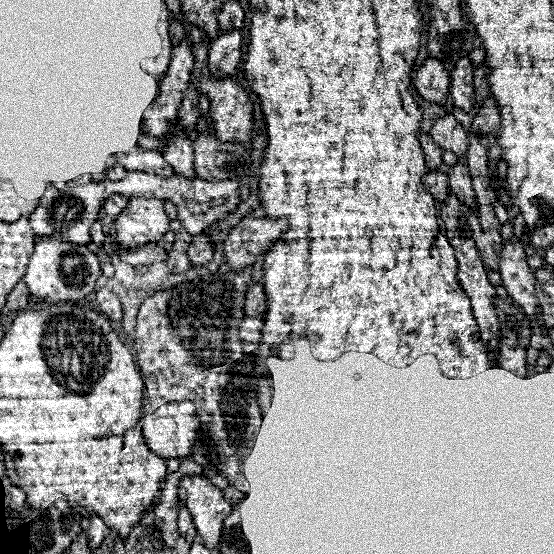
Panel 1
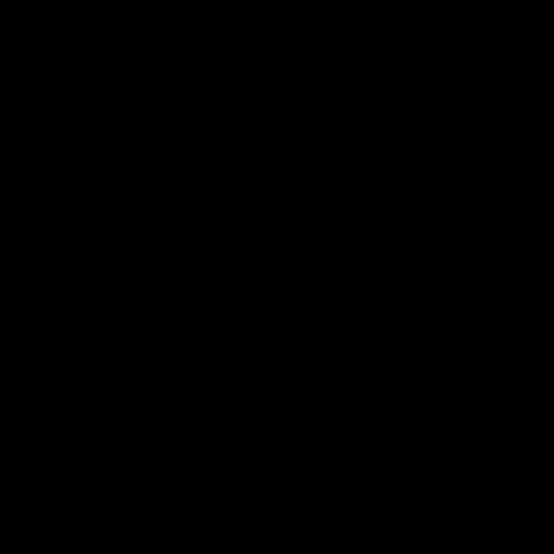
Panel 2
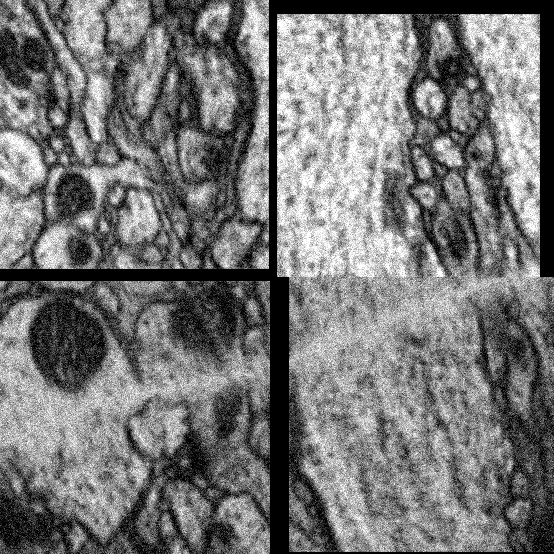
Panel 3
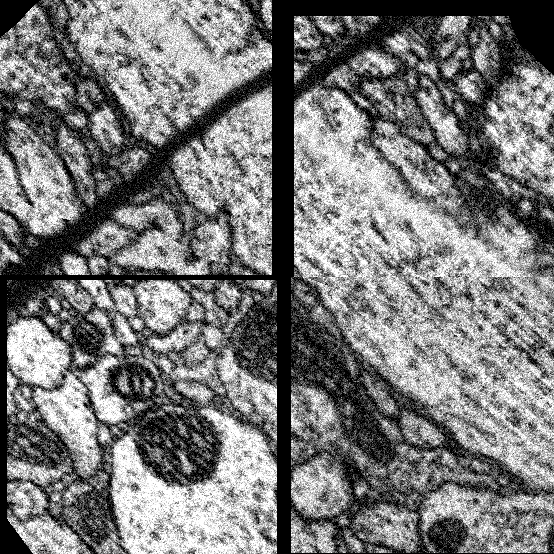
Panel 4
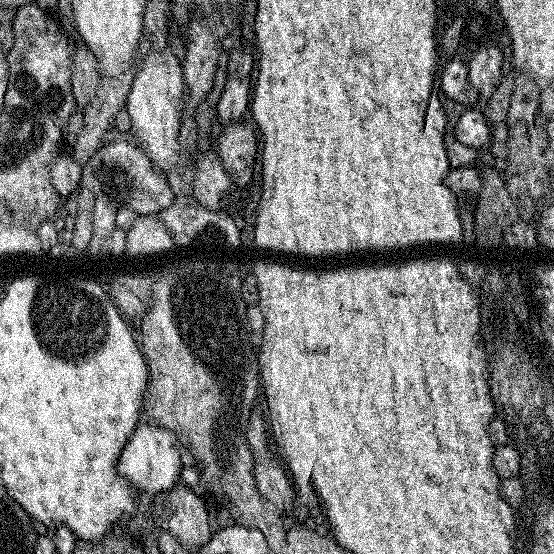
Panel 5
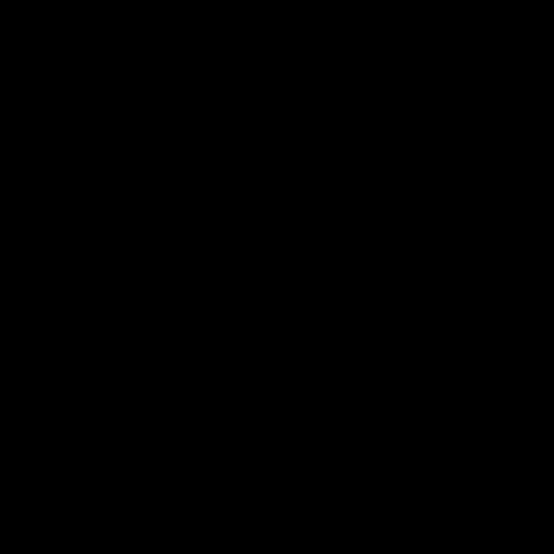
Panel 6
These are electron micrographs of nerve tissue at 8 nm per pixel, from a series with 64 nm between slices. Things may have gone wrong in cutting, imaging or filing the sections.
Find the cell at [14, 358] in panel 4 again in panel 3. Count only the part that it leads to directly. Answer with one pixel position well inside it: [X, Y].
[15, 156]

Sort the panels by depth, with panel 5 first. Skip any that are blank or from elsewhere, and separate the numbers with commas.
5, 4, 1, 3

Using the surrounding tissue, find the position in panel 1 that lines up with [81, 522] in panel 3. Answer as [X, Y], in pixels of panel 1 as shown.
[101, 516]

